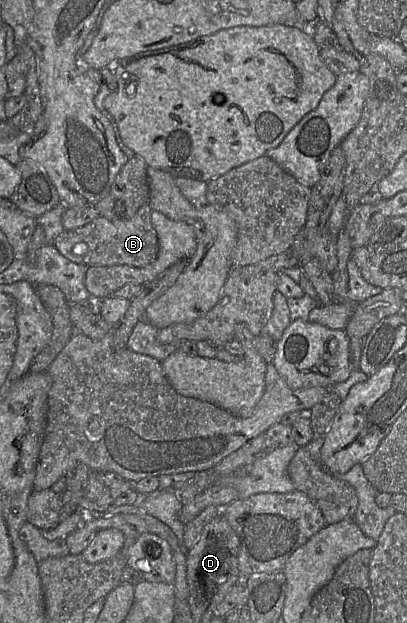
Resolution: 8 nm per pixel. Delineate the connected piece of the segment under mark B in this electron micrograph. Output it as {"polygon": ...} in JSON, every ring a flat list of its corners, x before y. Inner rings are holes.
{"polygon":[[142,205,136,214,122,221,111,221,98,216,87,224,72,230,63,230,53,241,53,246,67,259,87,266,130,265,142,268,152,263,158,253,158,239,151,223,151,207],[83,242,87,251,83,255,75,255,72,251,76,243]]}

